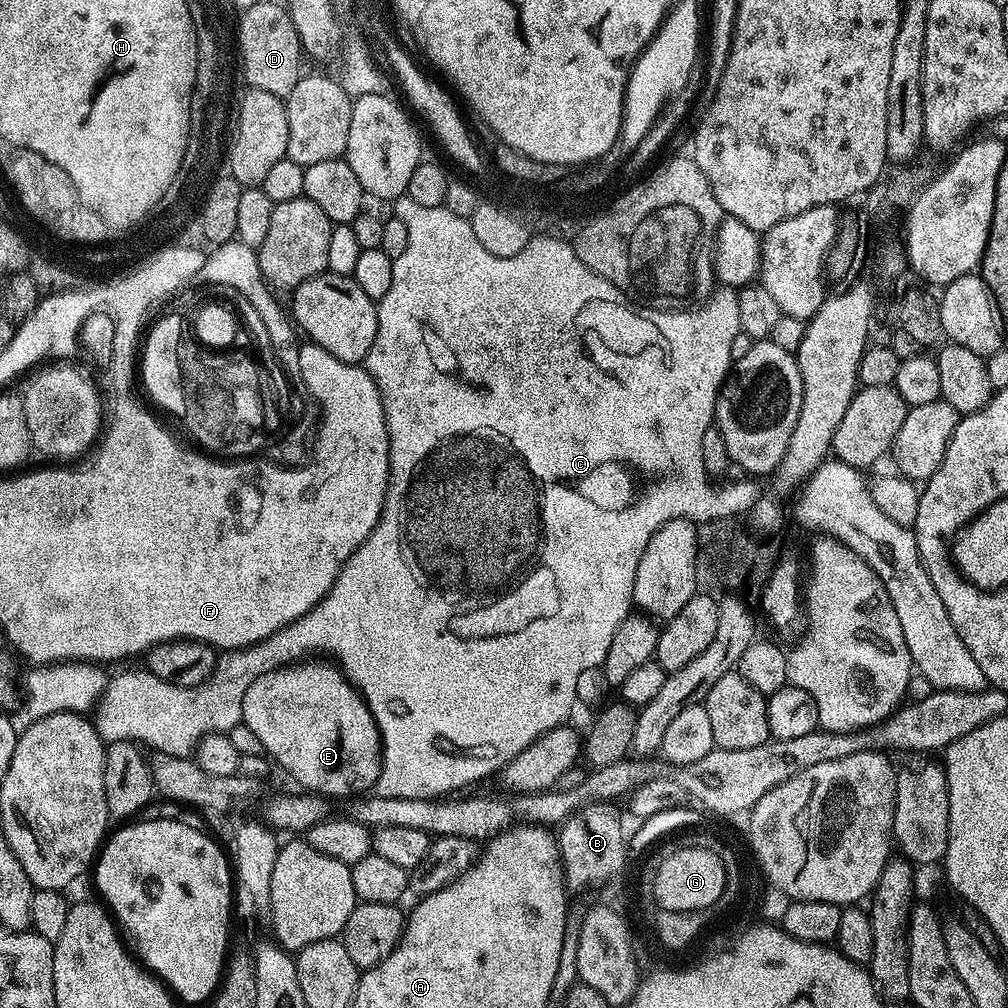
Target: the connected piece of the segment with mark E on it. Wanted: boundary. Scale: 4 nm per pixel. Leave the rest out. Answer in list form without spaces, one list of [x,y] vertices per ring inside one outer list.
[[[308,658],[303,662],[293,662],[286,668],[275,668],[266,674],[262,674],[262,678],[254,678],[254,682],[250,682],[250,686],[246,690],[246,694],[242,698],[242,714],[244,715],[243,723],[250,730],[254,730],[258,742],[262,742],[265,753],[278,765],[284,772],[288,772],[288,776],[292,780],[297,780],[301,789],[307,790],[312,794],[319,794],[325,798],[333,798],[332,796],[344,796],[343,798],[351,798],[375,789],[376,780],[380,777],[380,761],[382,759],[382,745],[380,743],[380,731],[374,722],[372,712],[368,709],[368,703],[365,702],[363,696],[356,691],[354,685],[348,681],[348,677],[344,675],[339,667],[331,668],[328,664],[323,664],[323,659]]]

